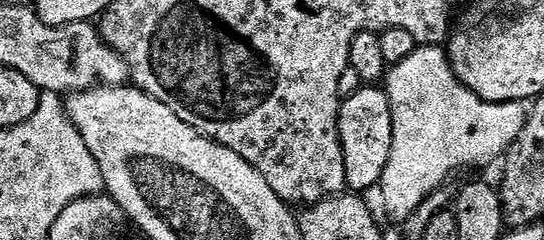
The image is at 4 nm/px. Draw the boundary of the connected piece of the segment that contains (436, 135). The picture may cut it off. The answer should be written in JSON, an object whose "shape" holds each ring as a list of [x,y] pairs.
{"shape":[[[418,46],[401,63],[390,65],[383,89],[389,95],[393,135],[391,136],[391,156],[379,183],[379,191],[385,198],[401,202],[397,210],[402,219],[410,218],[431,196],[431,192],[450,181],[449,173],[460,166],[485,166],[492,158],[506,153],[516,142],[525,123],[527,106],[525,102],[485,102],[471,92],[449,64],[449,55],[441,46]]]}

